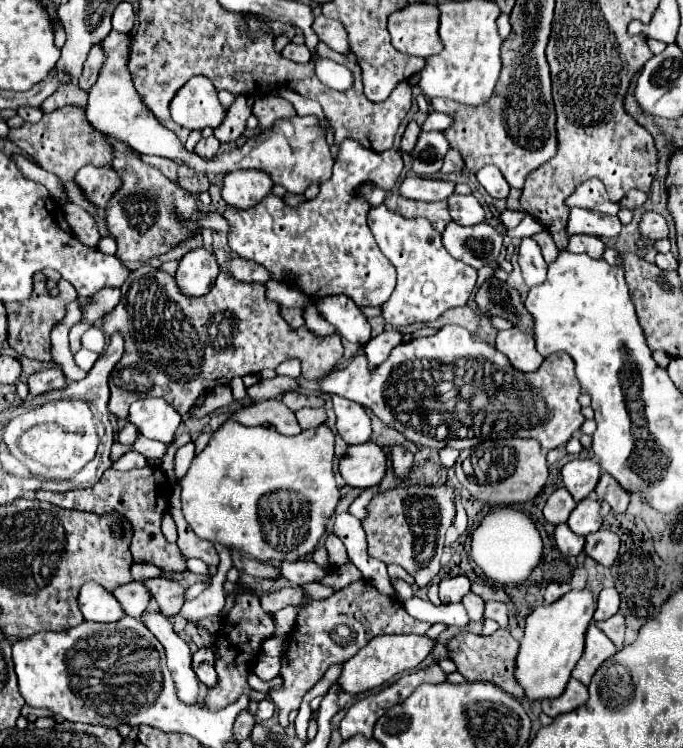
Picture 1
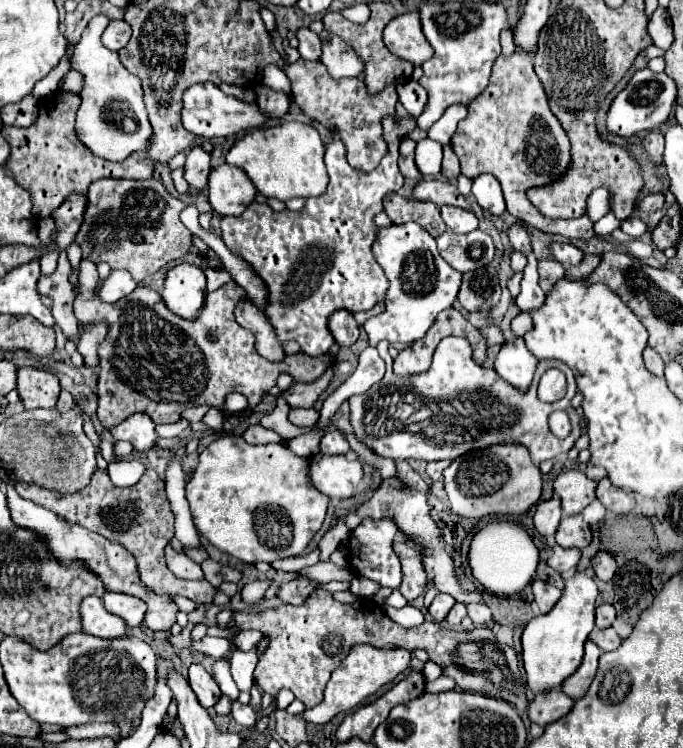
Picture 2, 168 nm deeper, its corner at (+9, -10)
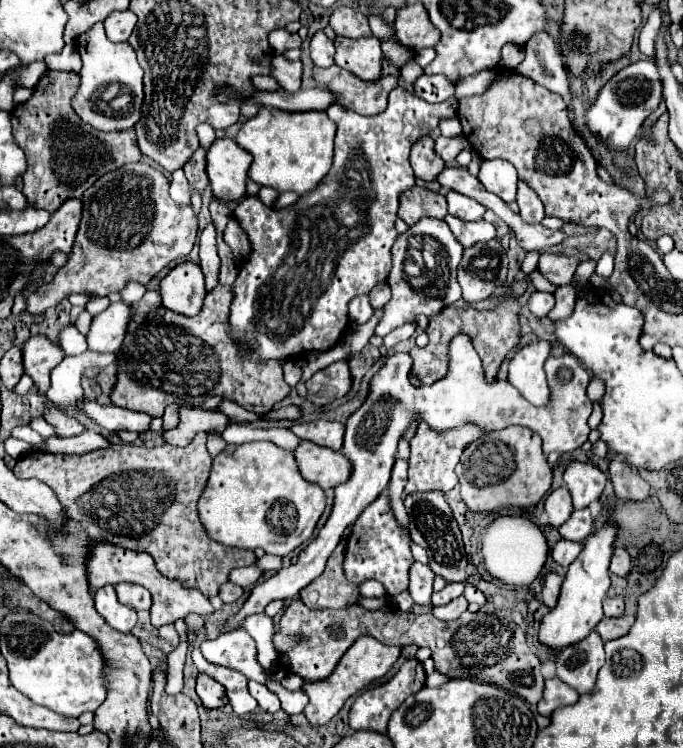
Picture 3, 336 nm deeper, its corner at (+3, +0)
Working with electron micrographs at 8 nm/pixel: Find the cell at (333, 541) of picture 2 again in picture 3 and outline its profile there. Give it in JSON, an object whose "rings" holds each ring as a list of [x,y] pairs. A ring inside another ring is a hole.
{"rings":[[[340,542],[336,546],[336,550],[332,552],[332,556],[328,558],[326,570],[314,580],[314,584],[308,584],[302,592],[300,592],[300,600],[304,604],[308,604],[310,608],[348,608],[350,604],[358,604],[360,600],[360,590],[356,584],[350,584],[344,578],[344,570],[342,570],[342,560],[344,560],[344,542]]]}

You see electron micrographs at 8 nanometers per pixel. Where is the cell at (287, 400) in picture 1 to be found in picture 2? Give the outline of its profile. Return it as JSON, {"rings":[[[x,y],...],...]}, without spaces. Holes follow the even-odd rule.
{"rings":[[[308,408],[308,410],[290,410],[288,414],[288,420],[296,426],[312,426],[316,420],[318,420],[318,410],[314,408]]]}

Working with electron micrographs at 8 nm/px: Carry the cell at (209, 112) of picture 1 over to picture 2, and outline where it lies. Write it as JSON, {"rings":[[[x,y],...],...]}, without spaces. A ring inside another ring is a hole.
{"rings":[[[212,82],[194,84],[182,94],[182,112],[180,112],[180,116],[182,116],[182,126],[188,132],[192,132],[194,136],[200,136],[200,138],[234,136],[234,134],[238,134],[246,128],[256,128],[256,126],[264,124],[264,120],[266,120],[256,104],[246,104],[246,102],[240,102],[232,96],[226,96]]]}

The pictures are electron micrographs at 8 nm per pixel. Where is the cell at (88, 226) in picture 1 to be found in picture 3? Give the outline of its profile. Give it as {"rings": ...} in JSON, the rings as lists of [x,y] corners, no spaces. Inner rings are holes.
{"rings":[[[218,284],[204,302],[204,308],[200,314],[194,318],[170,312],[162,308],[160,296],[156,292],[146,292],[146,296],[132,306],[132,322],[128,326],[126,338],[120,346],[118,352],[118,382],[112,390],[112,404],[124,406],[128,410],[144,412],[152,418],[162,418],[164,408],[172,402],[186,400],[194,406],[202,404],[204,400],[212,396],[222,396],[230,398],[242,408],[256,412],[256,414],[266,414],[272,410],[272,406],[288,396],[288,384],[284,382],[282,376],[282,364],[280,362],[266,362],[266,364],[250,364],[250,362],[240,362],[236,358],[238,346],[236,342],[228,336],[228,312],[230,312],[230,300],[232,300],[232,290],[230,286]]]}

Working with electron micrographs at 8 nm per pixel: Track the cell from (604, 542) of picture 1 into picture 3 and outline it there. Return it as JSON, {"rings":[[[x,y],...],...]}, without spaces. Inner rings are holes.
{"rings":[[[616,548],[614,556],[612,556],[612,564],[610,564],[610,572],[616,576],[628,576],[630,572],[630,556],[624,548]]]}

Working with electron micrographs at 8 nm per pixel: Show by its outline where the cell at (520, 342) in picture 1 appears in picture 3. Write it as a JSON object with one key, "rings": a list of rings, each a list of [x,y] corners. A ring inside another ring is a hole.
{"rings":[[[546,340],[532,342],[516,352],[508,368],[508,382],[536,406],[546,406],[550,402],[550,388],[544,372],[550,348],[552,346]]]}

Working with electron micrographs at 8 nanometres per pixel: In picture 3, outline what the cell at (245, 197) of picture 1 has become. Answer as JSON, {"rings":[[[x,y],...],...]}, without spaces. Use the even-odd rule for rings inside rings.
{"rings":[[[216,138],[206,150],[206,174],[216,198],[224,202],[246,194],[246,178],[252,156],[232,138]]]}

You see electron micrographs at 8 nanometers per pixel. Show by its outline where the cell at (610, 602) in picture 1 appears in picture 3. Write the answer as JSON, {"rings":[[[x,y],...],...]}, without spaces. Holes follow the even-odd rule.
{"rings":[[[606,598],[604,600],[604,616],[622,616],[624,600],[622,598]]]}

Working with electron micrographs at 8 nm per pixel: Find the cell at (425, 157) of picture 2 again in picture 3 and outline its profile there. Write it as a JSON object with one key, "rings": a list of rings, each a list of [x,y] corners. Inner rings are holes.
{"rings":[[[458,136],[458,138],[436,138],[436,154],[446,162],[454,162],[456,156],[462,152],[462,150],[470,150],[470,142],[464,138],[464,136]]]}

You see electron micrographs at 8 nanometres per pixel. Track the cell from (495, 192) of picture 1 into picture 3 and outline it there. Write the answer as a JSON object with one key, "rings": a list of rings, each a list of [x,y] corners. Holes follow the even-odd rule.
{"rings":[[[484,160],[478,180],[488,192],[500,196],[504,202],[512,202],[516,198],[516,168],[506,160]]]}

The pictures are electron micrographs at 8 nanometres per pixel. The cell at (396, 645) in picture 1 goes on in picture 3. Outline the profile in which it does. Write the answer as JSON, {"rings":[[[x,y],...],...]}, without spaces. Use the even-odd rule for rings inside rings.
{"rings":[[[360,636],[360,638],[352,644],[352,648],[340,658],[338,666],[334,668],[334,672],[332,672],[326,680],[316,680],[316,682],[306,682],[306,680],[304,680],[302,690],[304,690],[304,692],[308,694],[308,698],[310,698],[310,702],[308,702],[306,710],[304,710],[308,722],[310,722],[312,726],[322,726],[322,724],[330,722],[330,720],[342,710],[344,702],[346,702],[352,694],[364,690],[372,680],[384,676],[384,674],[392,668],[392,664],[398,660],[398,656],[400,656],[400,648],[398,648],[398,646],[384,646],[384,644],[380,644],[380,642],[378,642],[376,638],[372,638],[372,636]]]}

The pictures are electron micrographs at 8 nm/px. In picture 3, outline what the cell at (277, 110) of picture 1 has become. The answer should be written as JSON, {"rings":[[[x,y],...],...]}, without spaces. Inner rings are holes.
{"rings":[[[284,56],[272,58],[272,76],[280,82],[282,90],[286,92],[298,92],[302,84],[302,62],[286,60]]]}

